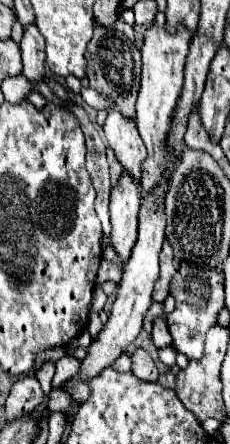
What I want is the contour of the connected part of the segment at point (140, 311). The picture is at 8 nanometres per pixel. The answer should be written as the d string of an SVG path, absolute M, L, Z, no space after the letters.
M166 168L162 174L162 180L146 196L142 196L140 214L138 214L136 246L132 250L130 260L124 266L110 318L108 318L106 326L100 330L100 334L88 346L88 354L80 362L80 372L74 376L76 382L90 382L94 376L98 376L104 368L108 368L122 354L122 350L126 346L130 346L136 340L138 332L142 330L142 320L146 316L146 310L152 306L152 288L154 288L154 282L158 280L158 254L160 254L160 248L164 242L164 228L166 228L164 196L168 192L168 178L170 178L170 170Z

